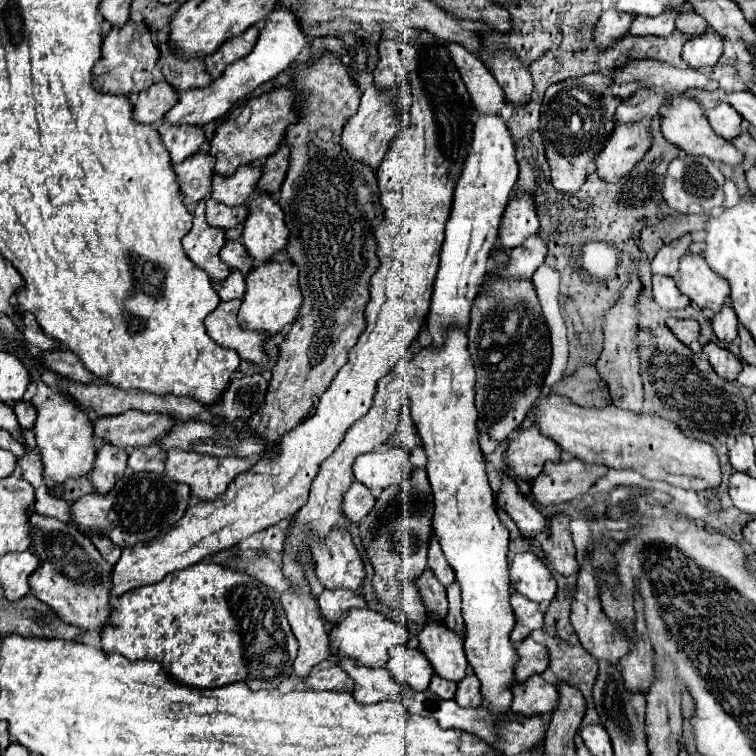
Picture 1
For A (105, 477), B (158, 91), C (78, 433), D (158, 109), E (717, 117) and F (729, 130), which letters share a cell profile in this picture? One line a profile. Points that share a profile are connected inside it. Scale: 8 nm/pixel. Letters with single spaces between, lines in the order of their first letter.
A
B D
C
E F

